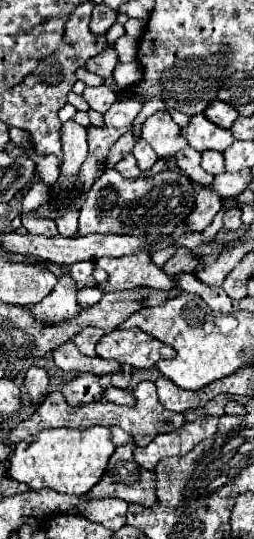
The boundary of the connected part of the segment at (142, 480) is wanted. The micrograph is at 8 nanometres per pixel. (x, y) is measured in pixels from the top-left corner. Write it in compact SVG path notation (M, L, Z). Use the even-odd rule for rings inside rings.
M120 446L112 454L102 480L86 494L86 498L122 498L126 502L154 506L156 504L156 474L144 470L132 458L130 446Z

